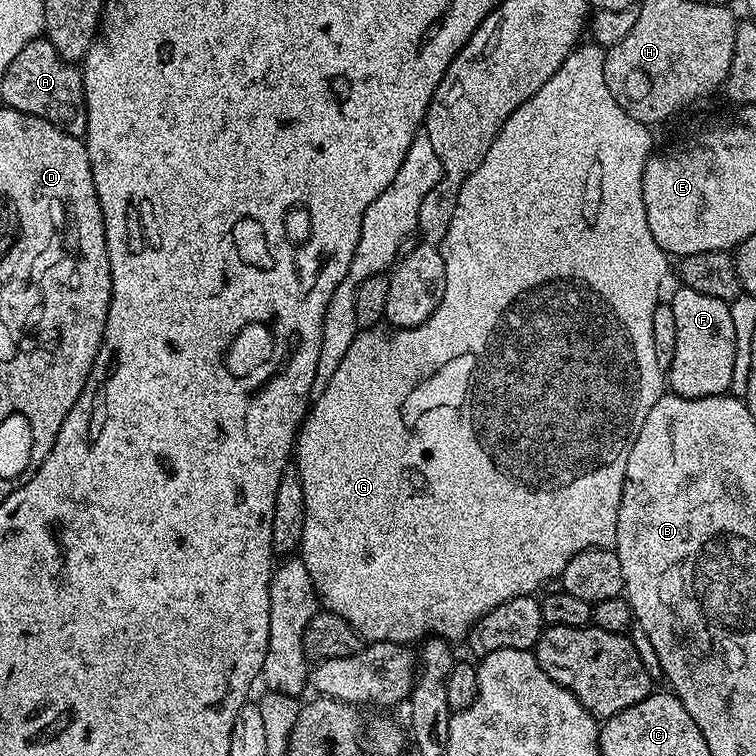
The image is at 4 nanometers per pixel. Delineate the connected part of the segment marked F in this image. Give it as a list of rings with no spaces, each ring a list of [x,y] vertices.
[[[683,286],[670,297],[674,310],[674,327],[678,342],[674,342],[674,362],[666,369],[666,384],[682,398],[710,398],[725,395],[731,386],[734,371],[735,334],[731,306],[722,298],[698,294]]]

